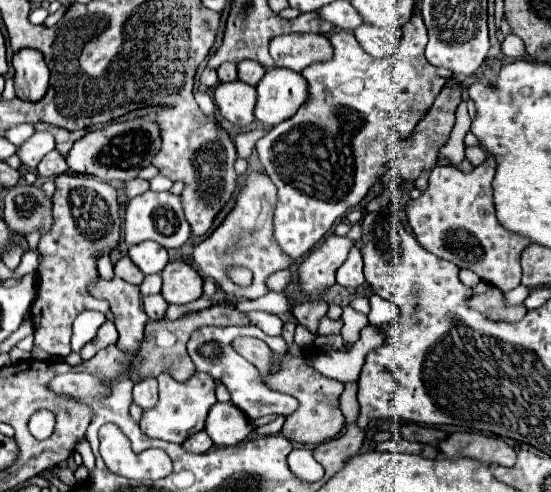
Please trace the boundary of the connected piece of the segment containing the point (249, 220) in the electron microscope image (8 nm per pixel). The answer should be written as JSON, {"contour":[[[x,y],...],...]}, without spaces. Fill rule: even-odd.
{"contour":[[[249,170],[245,176],[245,182],[237,194],[233,210],[227,214],[227,218],[221,222],[221,226],[215,228],[213,234],[207,240],[203,240],[201,244],[197,244],[193,250],[193,260],[195,260],[195,266],[201,270],[201,274],[211,278],[231,298],[249,300],[249,298],[259,298],[259,296],[267,294],[269,292],[267,278],[275,270],[289,268],[295,264],[291,256],[283,254],[283,250],[279,248],[279,244],[275,244],[275,238],[273,238],[275,202],[277,202],[277,188],[271,182],[271,178],[265,172]],[[277,254],[279,254],[279,258],[277,258]],[[235,266],[243,266],[253,272],[251,286],[243,288],[229,280],[227,270],[235,268]]]}

